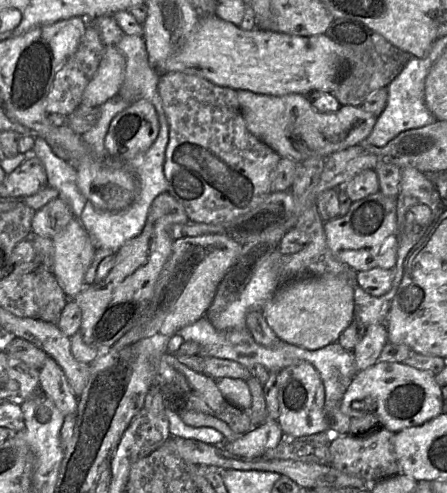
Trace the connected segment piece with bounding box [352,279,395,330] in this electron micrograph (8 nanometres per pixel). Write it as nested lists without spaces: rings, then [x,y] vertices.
[[[356,279],[352,288],[354,290],[354,321],[359,325],[359,329],[365,330],[374,324],[386,325],[390,301],[395,289],[392,287],[385,295],[374,297],[361,289]]]

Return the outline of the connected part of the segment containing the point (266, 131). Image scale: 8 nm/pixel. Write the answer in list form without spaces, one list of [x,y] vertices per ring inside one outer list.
[[[238,90],[237,97],[250,133],[281,157],[298,163],[311,157],[327,158],[348,147],[360,145],[373,130],[377,119],[360,106],[352,105],[342,105],[335,112],[322,113],[313,107],[308,95],[299,93],[274,96]]]

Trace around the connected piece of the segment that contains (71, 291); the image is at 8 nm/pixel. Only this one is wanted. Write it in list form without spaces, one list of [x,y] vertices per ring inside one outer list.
[[[77,217],[51,240],[54,248],[52,272],[66,296],[73,299],[86,285],[85,275],[94,260],[97,249]]]

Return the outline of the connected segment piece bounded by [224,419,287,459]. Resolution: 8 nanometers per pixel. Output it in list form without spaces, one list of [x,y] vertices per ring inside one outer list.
[[[267,419],[258,427],[237,438],[225,440],[229,452],[245,459],[255,459],[270,448],[278,446],[286,438],[278,420]]]

